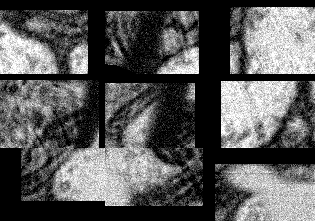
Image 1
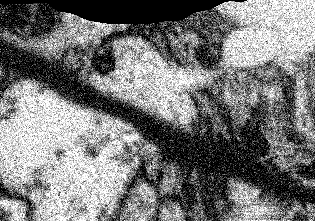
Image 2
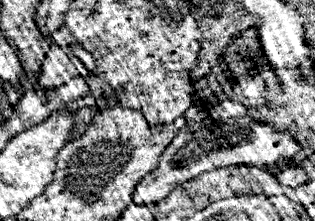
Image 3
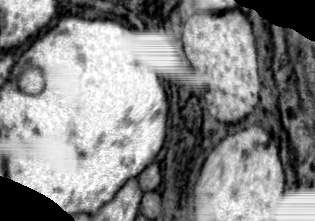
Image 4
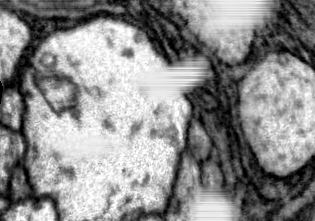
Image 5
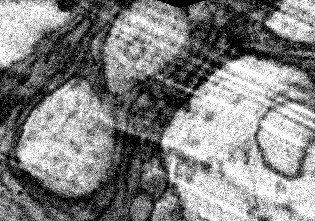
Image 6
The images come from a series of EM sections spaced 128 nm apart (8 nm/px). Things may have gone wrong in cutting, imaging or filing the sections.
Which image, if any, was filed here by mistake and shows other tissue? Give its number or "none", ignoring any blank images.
3

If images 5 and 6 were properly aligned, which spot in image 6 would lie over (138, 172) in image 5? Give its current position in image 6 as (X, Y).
(215, 209)

